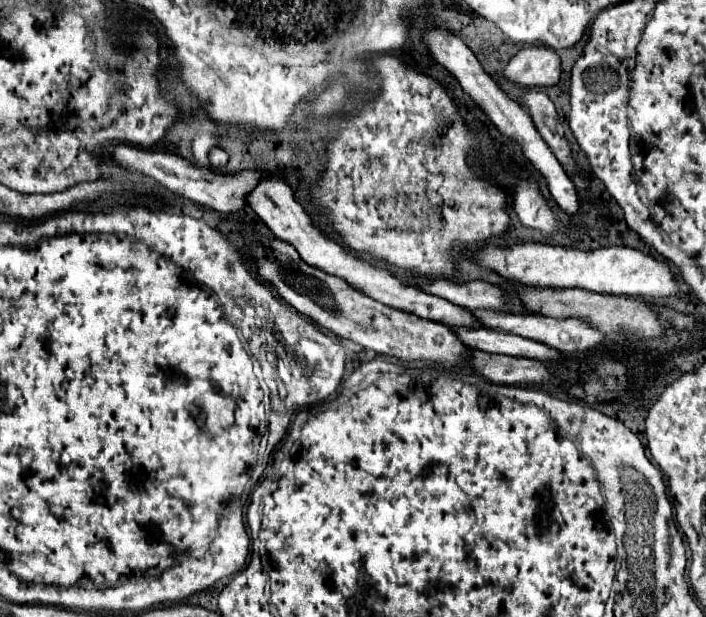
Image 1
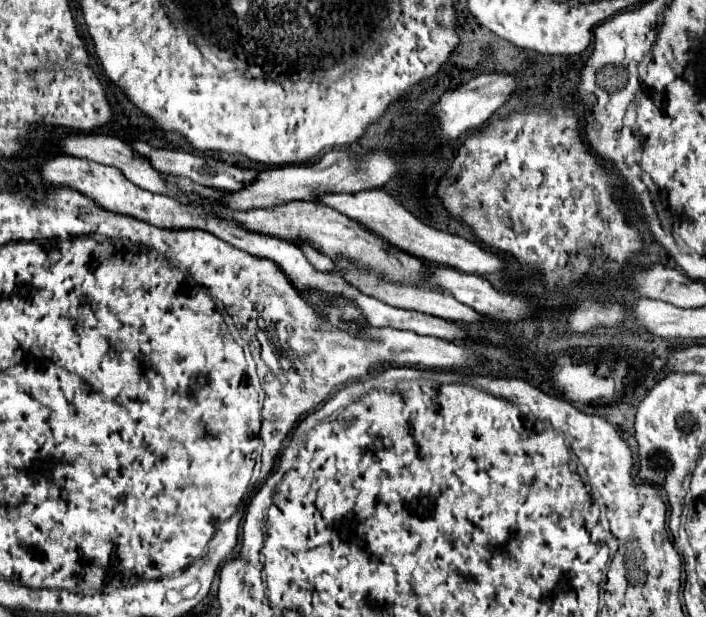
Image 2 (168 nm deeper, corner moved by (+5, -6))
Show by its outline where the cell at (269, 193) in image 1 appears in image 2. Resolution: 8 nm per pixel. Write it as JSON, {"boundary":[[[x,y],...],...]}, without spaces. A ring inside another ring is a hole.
{"boundary":[[[298,240],[296,246],[302,250],[302,254],[310,260],[310,264],[312,264],[316,270],[320,270],[320,272],[338,272],[336,264],[334,264],[328,256],[324,256],[324,254],[318,252],[316,248],[310,248],[310,244],[306,244],[304,240]]]}

